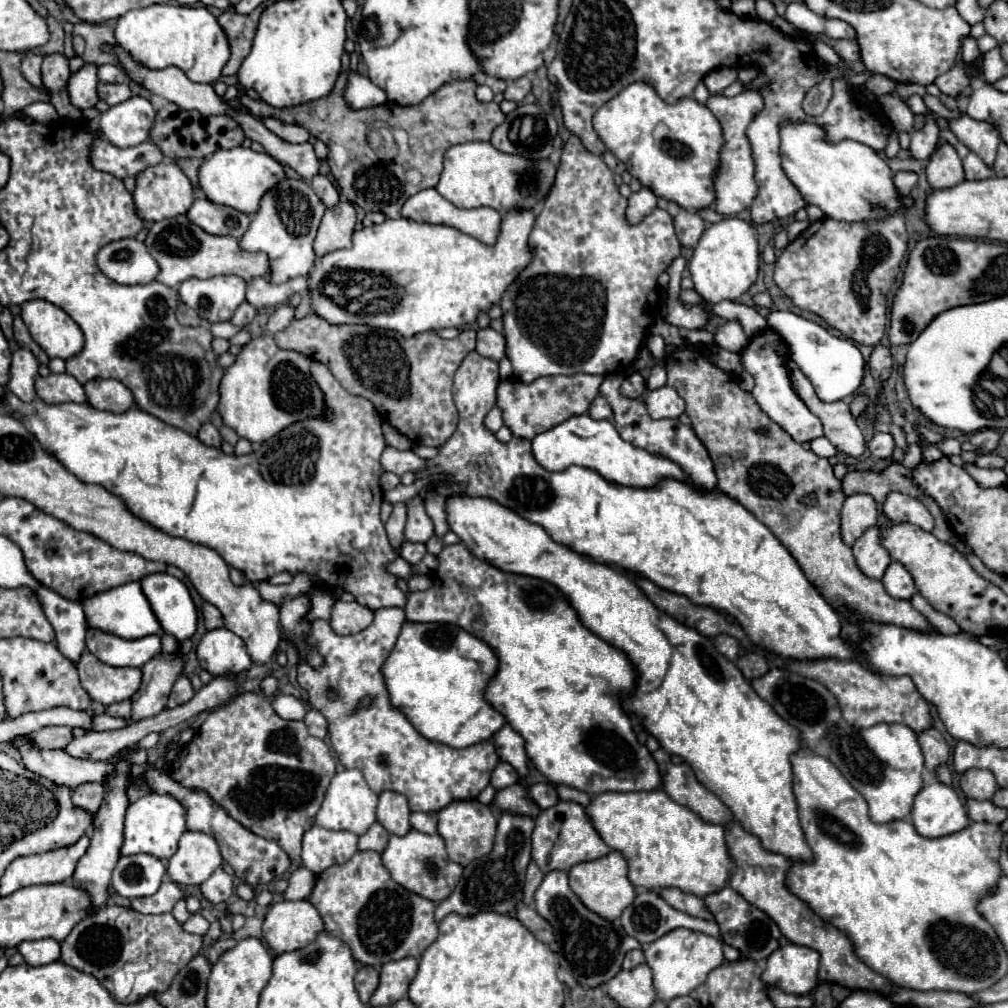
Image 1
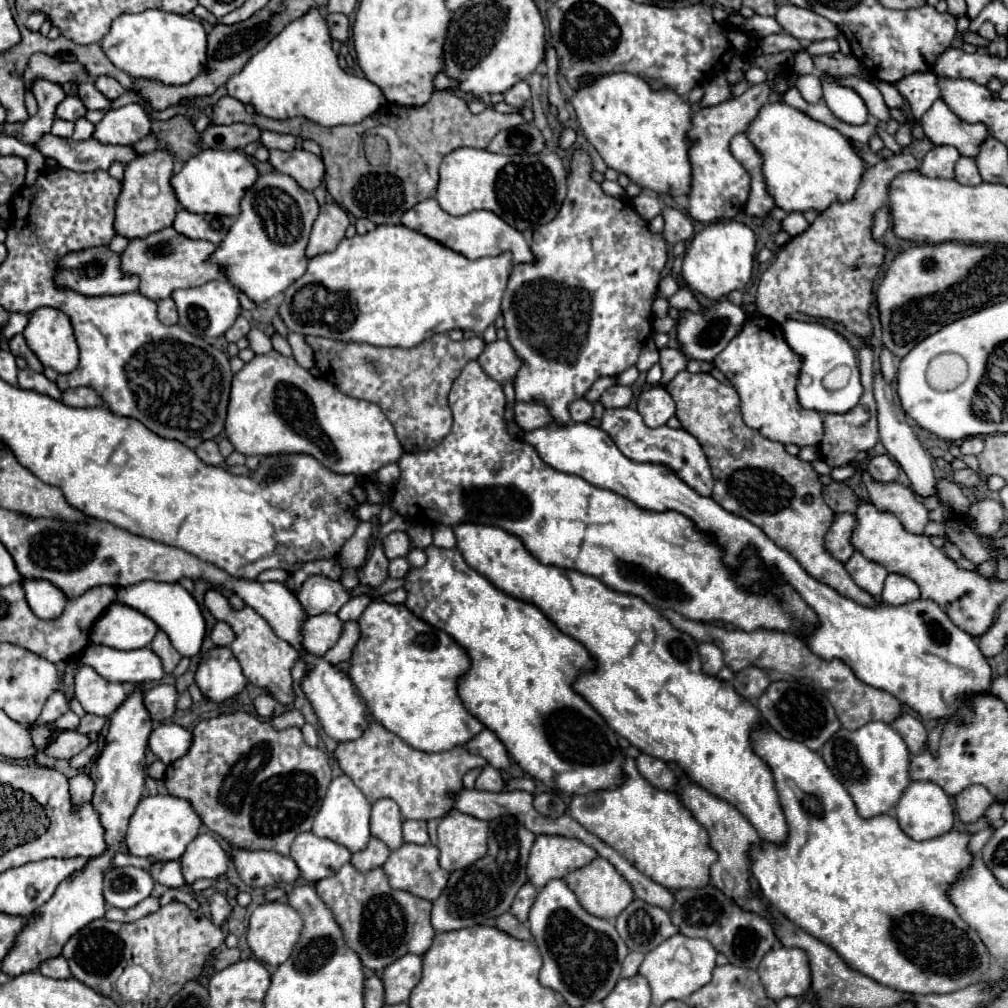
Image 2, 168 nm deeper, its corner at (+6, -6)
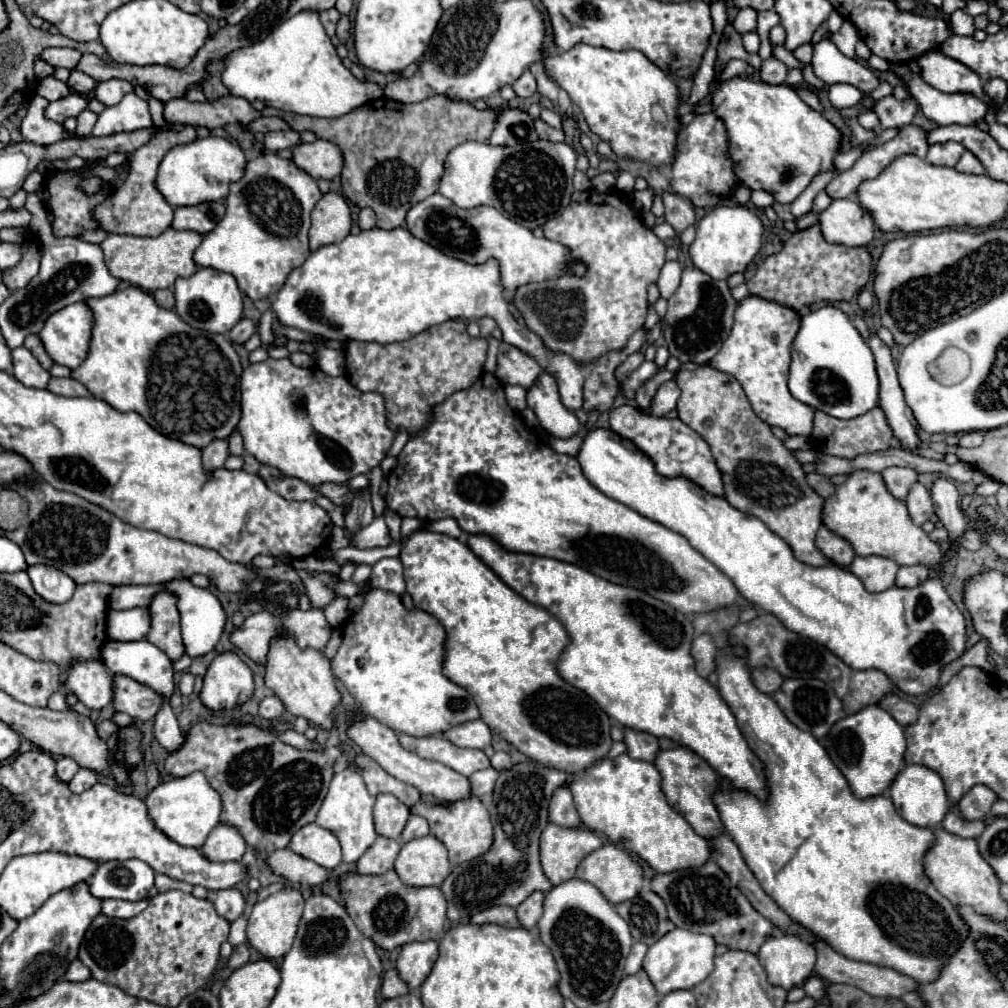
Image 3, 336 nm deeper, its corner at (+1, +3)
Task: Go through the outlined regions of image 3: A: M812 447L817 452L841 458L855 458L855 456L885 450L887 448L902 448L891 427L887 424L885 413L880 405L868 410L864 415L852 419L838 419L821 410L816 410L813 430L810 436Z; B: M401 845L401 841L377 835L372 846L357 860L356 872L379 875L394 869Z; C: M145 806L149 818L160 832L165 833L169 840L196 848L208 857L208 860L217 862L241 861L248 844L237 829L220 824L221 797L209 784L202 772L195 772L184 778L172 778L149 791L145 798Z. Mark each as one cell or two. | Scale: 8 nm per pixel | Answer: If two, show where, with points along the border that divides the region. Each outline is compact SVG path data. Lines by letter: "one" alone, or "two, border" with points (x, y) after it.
A: one
B: one
C: two, border (219, 824), (206, 836), (200, 849)

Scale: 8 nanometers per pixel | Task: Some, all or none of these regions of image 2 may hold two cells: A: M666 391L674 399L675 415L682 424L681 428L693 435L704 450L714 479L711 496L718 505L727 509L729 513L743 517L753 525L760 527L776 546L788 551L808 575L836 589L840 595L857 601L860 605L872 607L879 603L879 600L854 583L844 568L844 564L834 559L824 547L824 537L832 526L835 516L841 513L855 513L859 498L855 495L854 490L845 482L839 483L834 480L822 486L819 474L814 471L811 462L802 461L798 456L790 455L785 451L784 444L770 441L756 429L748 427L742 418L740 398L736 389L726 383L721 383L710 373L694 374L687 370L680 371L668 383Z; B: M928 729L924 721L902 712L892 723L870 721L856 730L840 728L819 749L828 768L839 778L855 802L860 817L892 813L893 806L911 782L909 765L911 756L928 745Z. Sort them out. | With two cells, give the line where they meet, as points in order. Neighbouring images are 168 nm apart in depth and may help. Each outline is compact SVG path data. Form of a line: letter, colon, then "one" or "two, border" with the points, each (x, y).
A: two, border (823, 486), (821, 491), (823, 501), (835, 515)
B: two, border (888, 724), (901, 736), (911, 755)

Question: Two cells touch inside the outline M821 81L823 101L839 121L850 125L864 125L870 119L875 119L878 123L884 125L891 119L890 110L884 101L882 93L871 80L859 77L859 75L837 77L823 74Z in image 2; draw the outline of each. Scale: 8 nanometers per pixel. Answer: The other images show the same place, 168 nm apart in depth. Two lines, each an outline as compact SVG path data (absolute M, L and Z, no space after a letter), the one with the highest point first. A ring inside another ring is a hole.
M821 76L823 101L839 121L850 125L864 125L872 116L862 100L862 97L849 87L841 86L834 81L833 76Z
M859 75L833 76L833 78L838 85L854 89L862 97L872 119L875 119L881 125L886 124L891 119L890 110L882 93L871 80L859 77Z

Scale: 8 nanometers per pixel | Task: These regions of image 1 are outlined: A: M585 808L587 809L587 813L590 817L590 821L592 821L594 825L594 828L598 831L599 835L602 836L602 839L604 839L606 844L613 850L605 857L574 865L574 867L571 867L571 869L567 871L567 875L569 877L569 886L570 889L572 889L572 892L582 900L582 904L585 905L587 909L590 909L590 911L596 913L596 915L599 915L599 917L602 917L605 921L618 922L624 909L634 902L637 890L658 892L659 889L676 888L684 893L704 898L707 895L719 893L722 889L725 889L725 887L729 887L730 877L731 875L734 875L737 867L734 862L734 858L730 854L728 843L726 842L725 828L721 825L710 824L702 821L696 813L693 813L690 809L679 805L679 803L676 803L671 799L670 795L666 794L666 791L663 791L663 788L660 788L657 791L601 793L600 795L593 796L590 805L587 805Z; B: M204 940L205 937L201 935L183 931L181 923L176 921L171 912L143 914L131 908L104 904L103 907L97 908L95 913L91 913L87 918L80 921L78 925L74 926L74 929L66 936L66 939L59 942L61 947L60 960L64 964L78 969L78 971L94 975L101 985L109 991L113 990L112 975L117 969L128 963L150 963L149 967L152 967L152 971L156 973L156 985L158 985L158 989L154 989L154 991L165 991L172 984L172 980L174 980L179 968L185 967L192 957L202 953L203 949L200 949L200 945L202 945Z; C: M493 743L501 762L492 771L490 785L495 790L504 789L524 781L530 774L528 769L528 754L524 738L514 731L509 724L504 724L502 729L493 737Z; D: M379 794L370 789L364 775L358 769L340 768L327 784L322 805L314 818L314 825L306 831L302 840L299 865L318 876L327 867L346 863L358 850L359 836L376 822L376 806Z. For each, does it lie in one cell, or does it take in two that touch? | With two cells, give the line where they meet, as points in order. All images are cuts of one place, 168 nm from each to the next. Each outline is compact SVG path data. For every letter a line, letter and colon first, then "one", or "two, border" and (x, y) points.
A: two, border (613, 850), (617, 850), (625, 859), (627, 876), (637, 889)
B: one
C: two, border (501, 762), (507, 762), (517, 772), (520, 780)
D: two, border (315, 824), (323, 828), (345, 829), (359, 835)

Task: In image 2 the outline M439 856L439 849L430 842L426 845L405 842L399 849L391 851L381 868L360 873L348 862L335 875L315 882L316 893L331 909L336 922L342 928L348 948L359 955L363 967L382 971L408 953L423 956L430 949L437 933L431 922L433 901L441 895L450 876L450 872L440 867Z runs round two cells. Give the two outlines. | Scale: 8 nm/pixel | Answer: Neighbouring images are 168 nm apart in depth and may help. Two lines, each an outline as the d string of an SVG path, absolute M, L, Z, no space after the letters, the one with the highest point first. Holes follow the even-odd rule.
M405 842L399 849L391 851L390 856L388 856L386 863L381 869L384 870L384 874L386 874L392 889L406 891L416 895L416 897L433 902L441 895L450 876L450 872L440 867L439 856L439 849L430 842L426 845L415 845Z
M348 862L335 875L315 882L314 888L320 899L331 909L336 922L342 928L348 948L359 955L363 967L382 971L408 953L423 956L430 949L437 933L431 922L433 902L416 897L406 891L392 889L381 868L374 868L368 873L360 873Z

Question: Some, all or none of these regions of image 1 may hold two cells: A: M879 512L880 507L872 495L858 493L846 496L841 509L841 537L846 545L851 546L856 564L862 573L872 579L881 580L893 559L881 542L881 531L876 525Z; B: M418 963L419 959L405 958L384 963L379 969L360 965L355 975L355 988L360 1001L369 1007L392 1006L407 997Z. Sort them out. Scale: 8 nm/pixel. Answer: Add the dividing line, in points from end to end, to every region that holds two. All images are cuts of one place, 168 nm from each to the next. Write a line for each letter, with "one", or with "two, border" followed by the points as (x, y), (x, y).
A: two, border (876, 526), (870, 526), (850, 545)
B: two, border (378, 969), (378, 982), (368, 999), (369, 1005)

